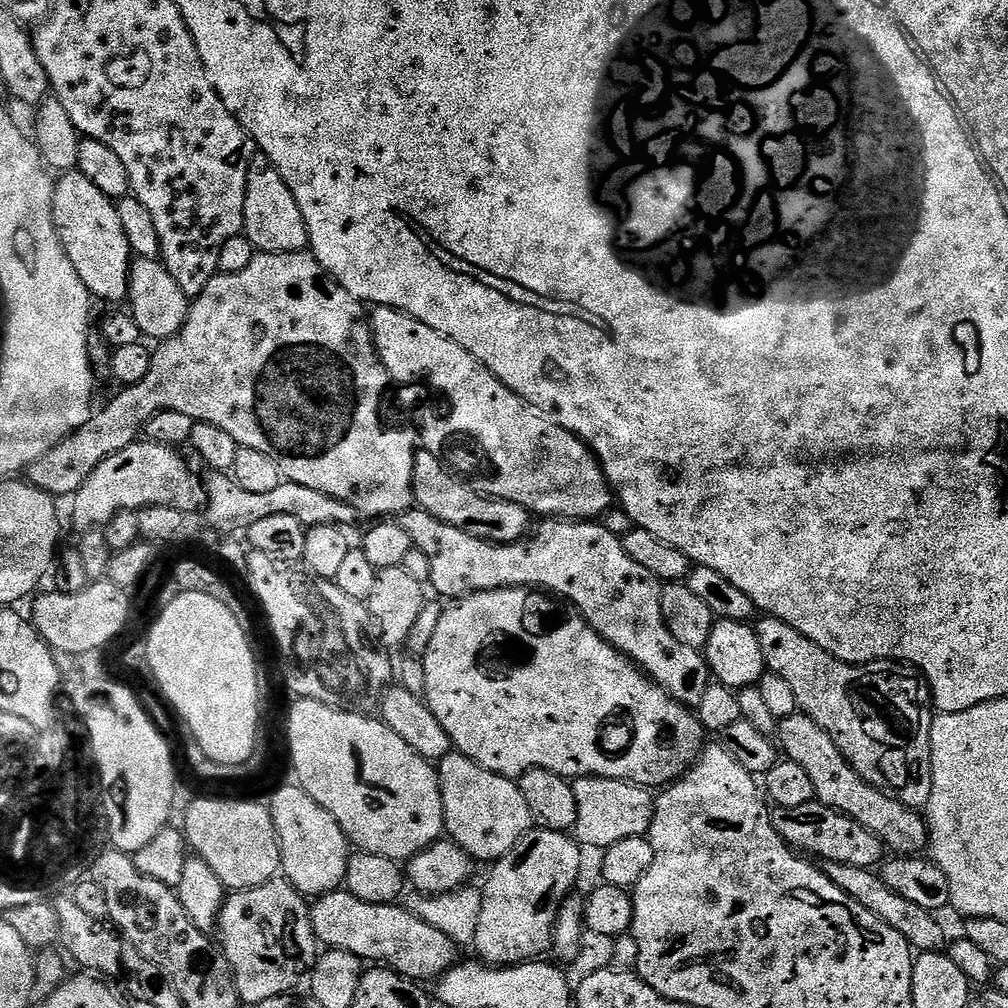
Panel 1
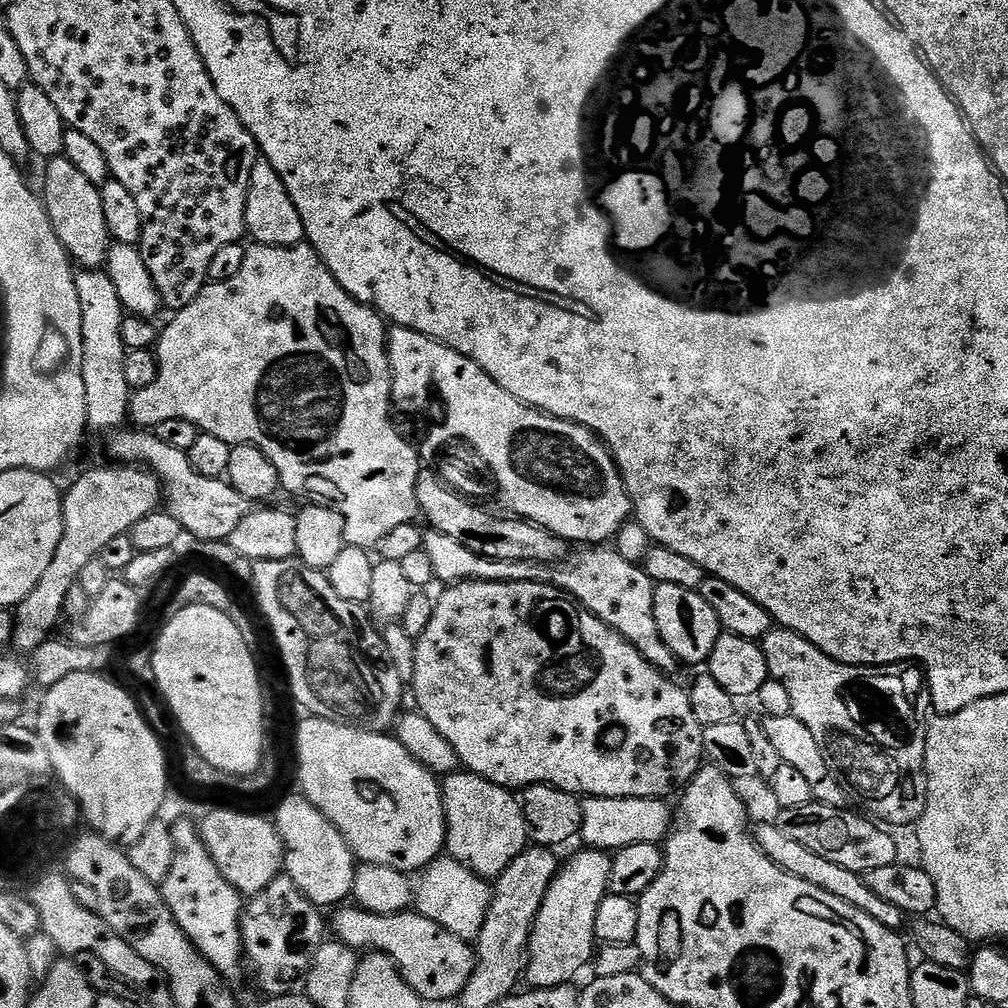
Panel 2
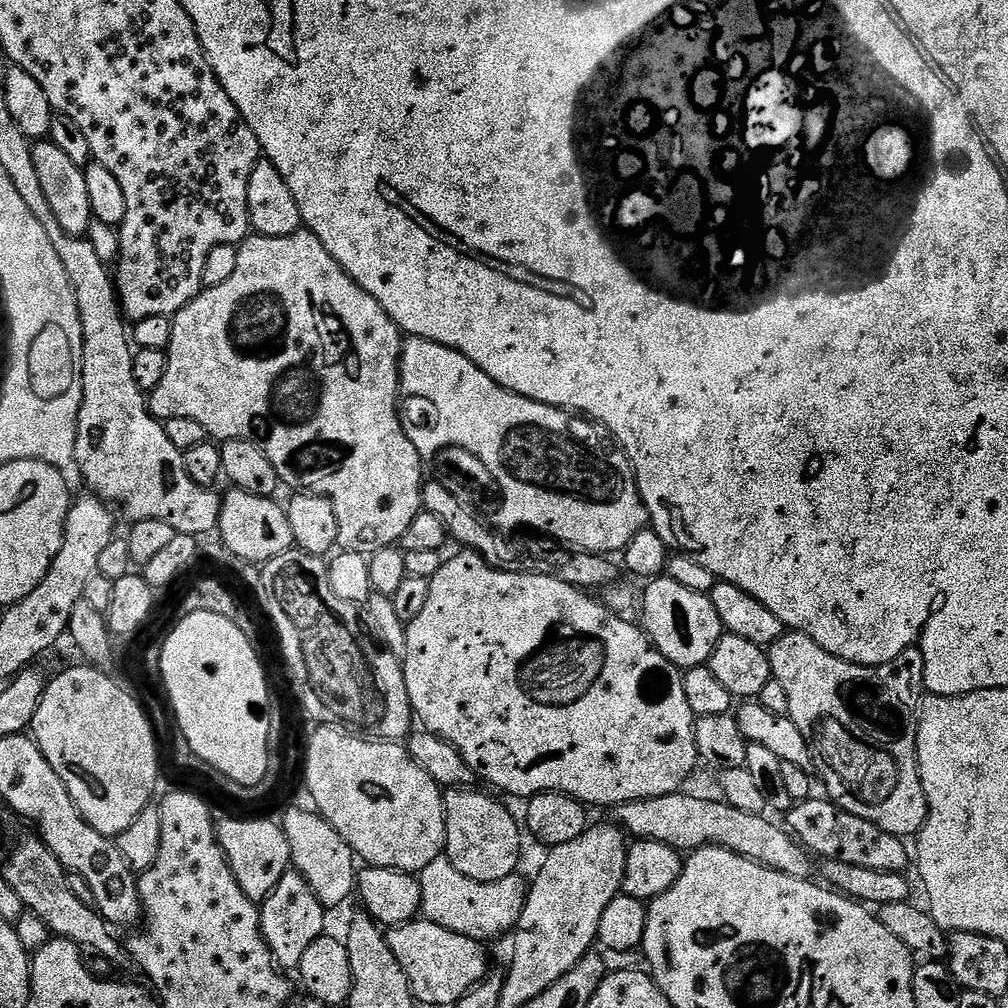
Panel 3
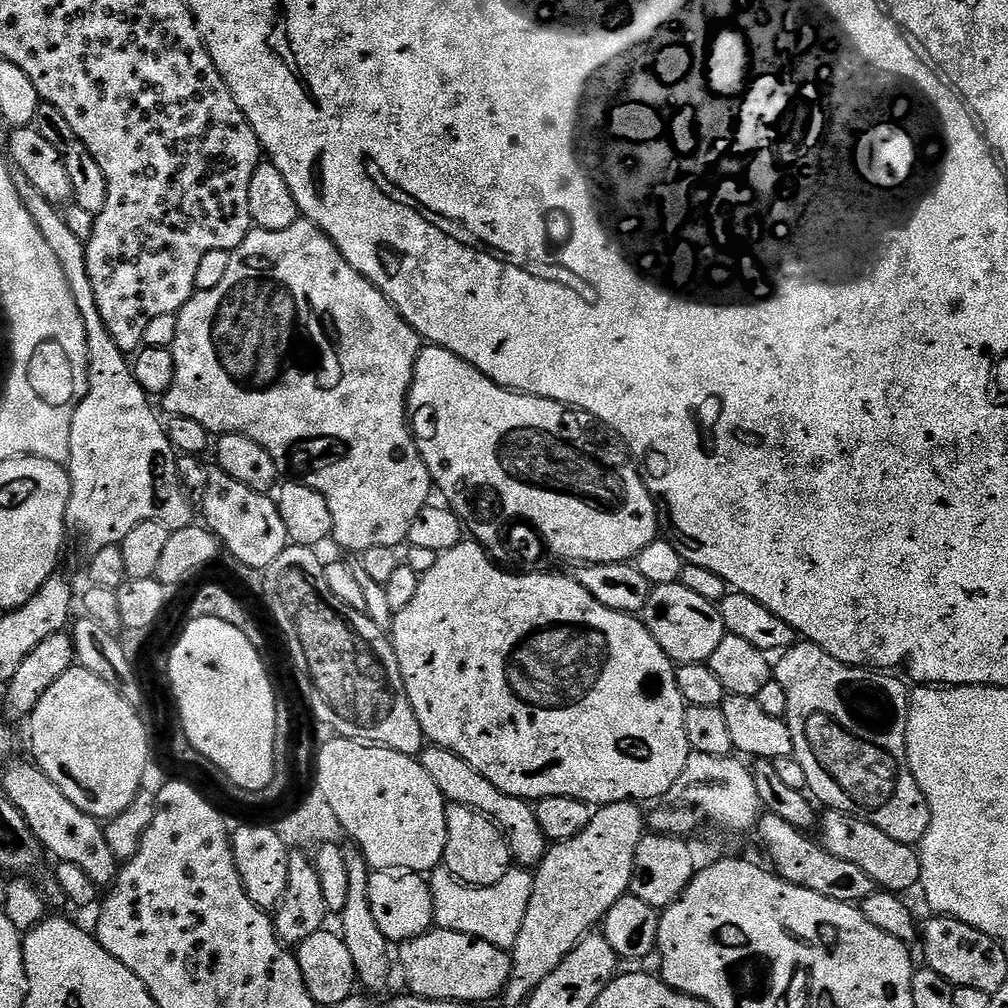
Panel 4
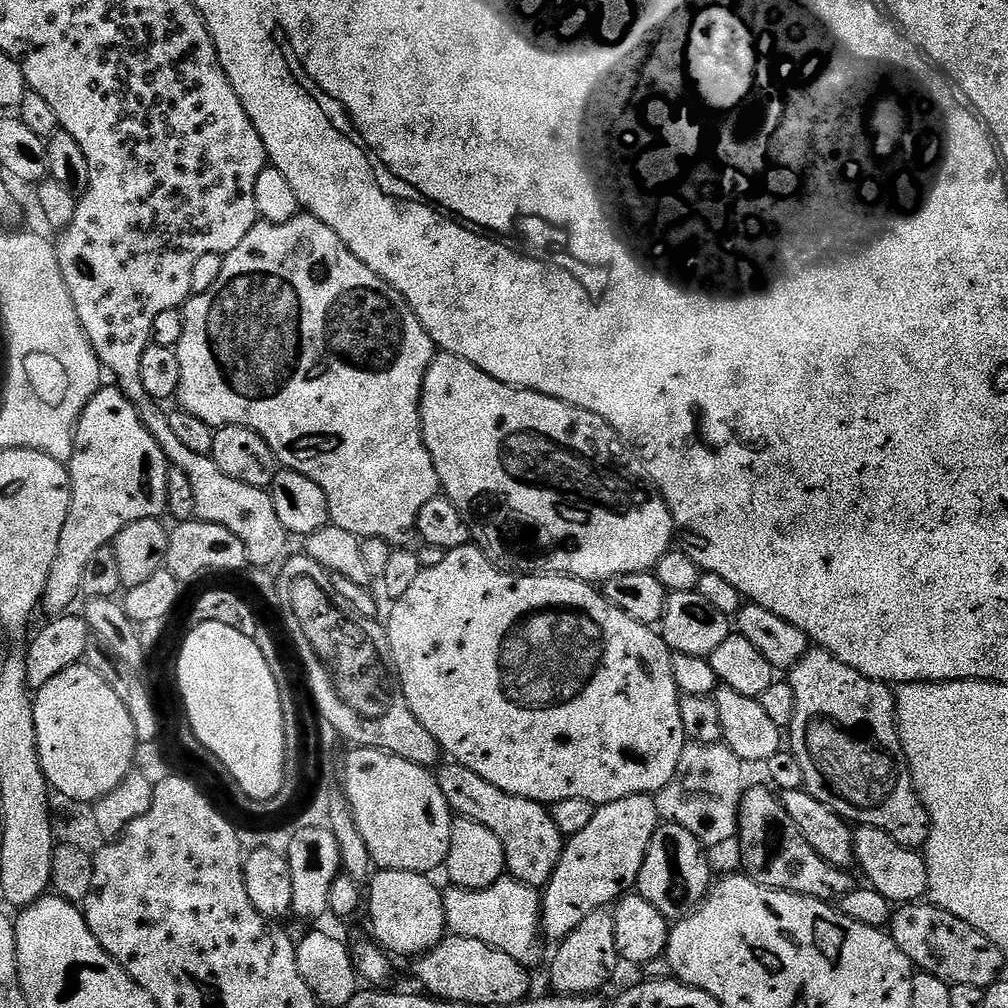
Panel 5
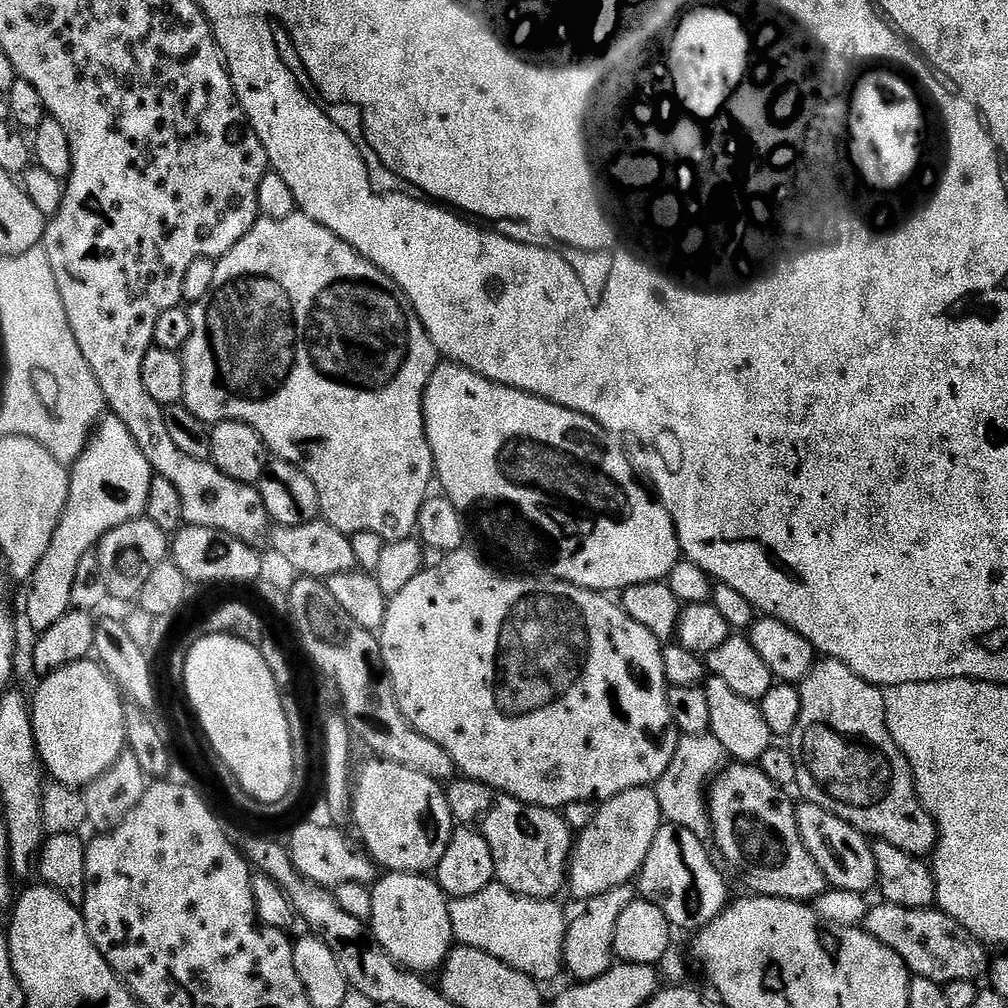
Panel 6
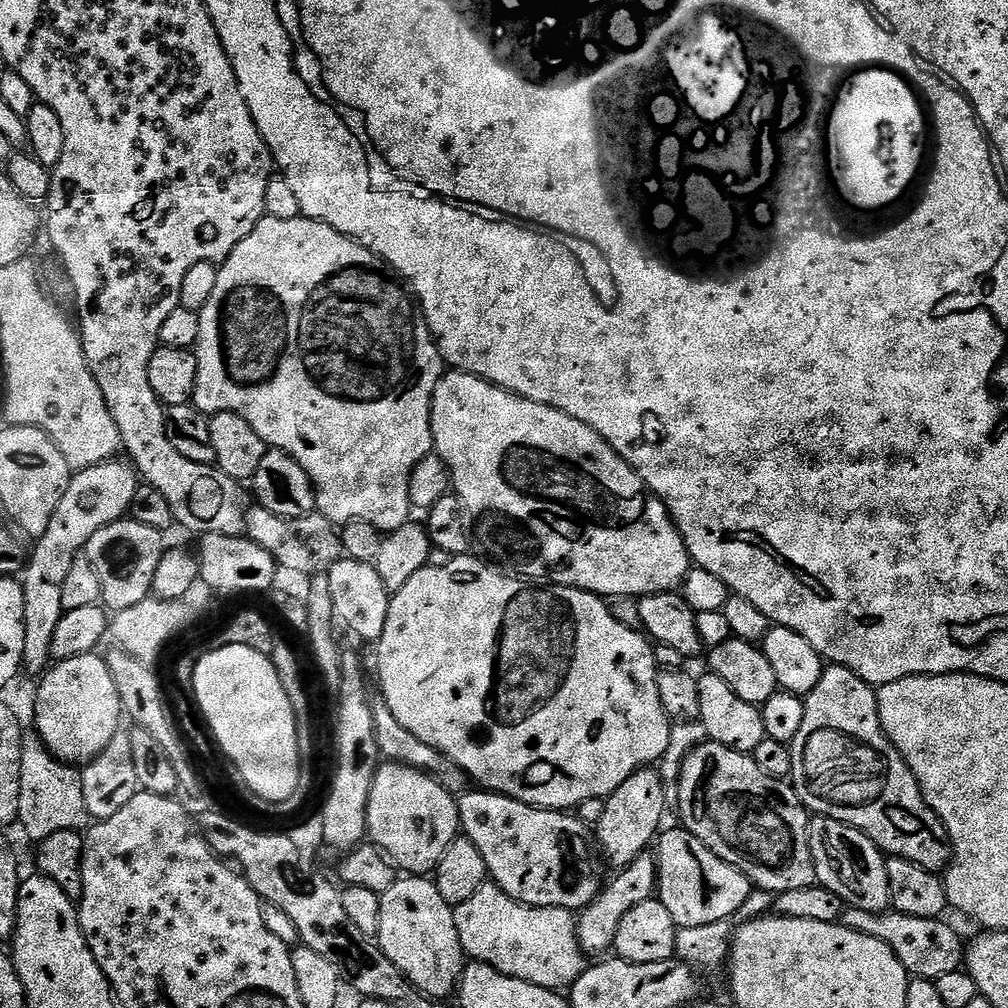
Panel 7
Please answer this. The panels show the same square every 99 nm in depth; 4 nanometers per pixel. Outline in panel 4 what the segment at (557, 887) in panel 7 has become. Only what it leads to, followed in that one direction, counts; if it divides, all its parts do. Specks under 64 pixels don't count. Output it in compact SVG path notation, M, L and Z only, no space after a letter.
M435 746L425 747L419 757L422 770L434 778L434 786L444 796L448 804L461 804L470 806L475 812L480 812L484 816L491 818L504 837L508 840L508 845L512 851L513 861L520 866L536 866L544 859L544 853L550 847L549 840L542 834L542 826L538 826L535 807L527 800L519 800L517 796L507 796L505 792L500 792L494 782L482 778L470 762L458 758L458 754L447 752L444 748Z

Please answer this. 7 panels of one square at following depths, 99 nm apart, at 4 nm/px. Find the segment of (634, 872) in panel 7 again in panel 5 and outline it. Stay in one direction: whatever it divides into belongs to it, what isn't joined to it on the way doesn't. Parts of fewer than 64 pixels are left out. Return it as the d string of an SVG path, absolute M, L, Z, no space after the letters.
M608 908L594 910L587 918L582 918L578 926L566 937L559 941L556 957L552 960L553 993L561 996L591 996L599 993L600 987L607 982L615 970L616 964L621 963L614 938L614 918Z

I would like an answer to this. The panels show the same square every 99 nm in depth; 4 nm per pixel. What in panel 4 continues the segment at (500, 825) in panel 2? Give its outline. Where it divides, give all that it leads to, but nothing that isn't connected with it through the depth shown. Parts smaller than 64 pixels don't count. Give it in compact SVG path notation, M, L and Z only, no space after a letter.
M448 804L446 807L446 850L442 864L463 884L485 888L494 886L494 882L502 882L502 878L506 878L506 874L514 866L514 861L508 840L491 818L475 812L470 806Z

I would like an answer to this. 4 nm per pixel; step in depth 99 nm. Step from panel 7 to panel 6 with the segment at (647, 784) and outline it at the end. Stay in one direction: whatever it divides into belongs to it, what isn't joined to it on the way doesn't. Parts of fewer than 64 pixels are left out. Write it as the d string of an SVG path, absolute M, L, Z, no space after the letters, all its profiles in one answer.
M651 787L626 790L612 800L603 801L597 807L594 822L590 822L590 826L586 826L586 830L579 833L575 841L566 877L567 891L572 891L577 896L577 901L583 902L598 894L606 894L606 890L632 884L640 875L640 868L646 862L646 854L650 854L650 846L654 846L654 834L658 834L661 823L658 798Z

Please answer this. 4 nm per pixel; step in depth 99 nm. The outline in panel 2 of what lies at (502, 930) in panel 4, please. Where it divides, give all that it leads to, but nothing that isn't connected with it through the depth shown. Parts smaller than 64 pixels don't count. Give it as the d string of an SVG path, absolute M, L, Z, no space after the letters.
M447 854L437 856L419 876L420 881L417 879L414 884L415 911L430 918L430 922L438 922L438 926L450 930L450 934L469 942L475 941L492 901L489 881Z

